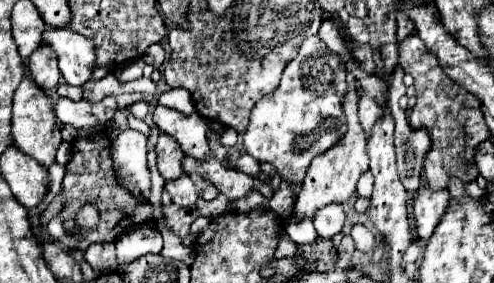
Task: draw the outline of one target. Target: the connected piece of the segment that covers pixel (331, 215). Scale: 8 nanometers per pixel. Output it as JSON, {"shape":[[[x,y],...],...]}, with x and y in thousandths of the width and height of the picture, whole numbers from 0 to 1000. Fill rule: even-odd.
{"shape":[[[660,724],[636,760],[636,802],[648,837],[676,837],[692,816],[696,795],[696,739],[692,724]]]}

